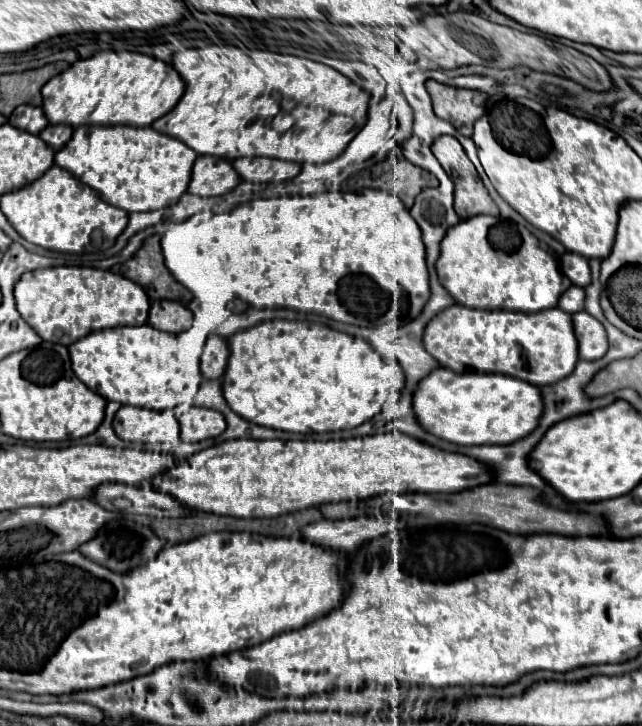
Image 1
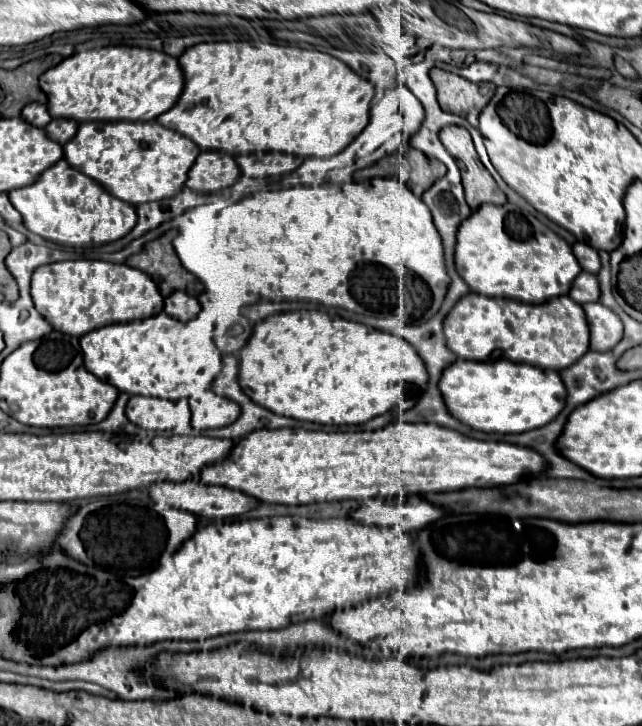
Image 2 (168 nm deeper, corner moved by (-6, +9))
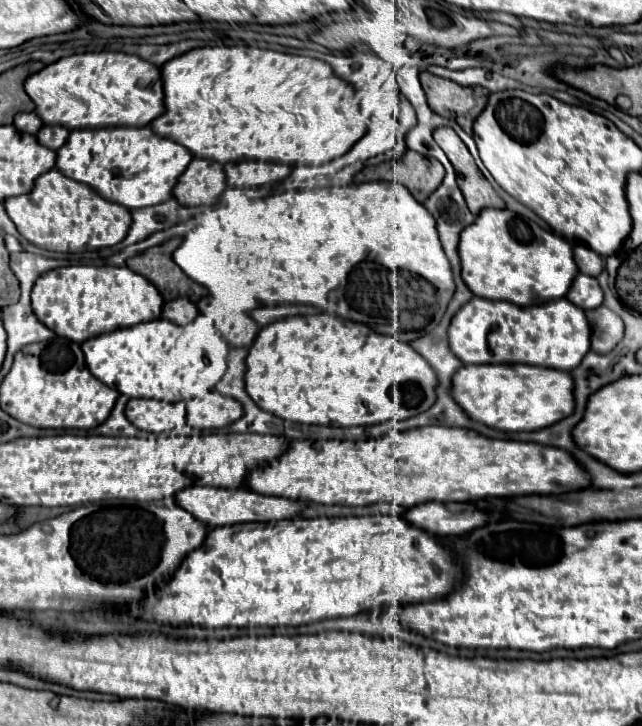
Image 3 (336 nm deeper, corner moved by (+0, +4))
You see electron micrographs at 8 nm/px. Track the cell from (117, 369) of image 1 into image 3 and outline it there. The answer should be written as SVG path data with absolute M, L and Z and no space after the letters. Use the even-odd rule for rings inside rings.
M199 315L189 325L175 325L165 319L137 323L133 327L125 327L125 329L119 329L113 333L93 337L93 339L85 341L81 345L81 349L85 353L89 371L97 379L101 379L105 385L117 389L119 393L123 393L127 397L153 397L153 399L169 401L169 403L189 401L201 393L211 391L227 371L227 353L229 353L227 341L219 335L213 321L205 315Z

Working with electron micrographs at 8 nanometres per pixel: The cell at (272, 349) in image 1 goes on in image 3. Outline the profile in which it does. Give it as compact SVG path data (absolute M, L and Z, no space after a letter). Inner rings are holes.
M337 315L289 317L263 327L245 363L251 399L295 423L375 425L415 417L435 403L437 375L411 345Z

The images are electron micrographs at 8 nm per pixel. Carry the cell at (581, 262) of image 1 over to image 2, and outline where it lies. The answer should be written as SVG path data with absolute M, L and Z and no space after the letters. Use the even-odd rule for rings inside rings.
M577 242L573 246L573 254L575 254L575 258L579 258L579 264L583 266L583 270L587 270L591 274L597 274L599 272L601 262L599 262L599 254L597 254L595 248L591 248L585 242Z

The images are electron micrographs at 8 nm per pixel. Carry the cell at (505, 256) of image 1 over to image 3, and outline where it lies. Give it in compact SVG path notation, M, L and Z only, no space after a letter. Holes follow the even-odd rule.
M483 209L477 221L461 233L459 255L463 281L477 297L501 299L521 307L565 297L577 275L567 239L541 229L533 221L527 225L509 209Z

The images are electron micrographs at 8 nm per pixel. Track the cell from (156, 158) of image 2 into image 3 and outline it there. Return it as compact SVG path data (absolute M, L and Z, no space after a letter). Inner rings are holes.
M105 127L71 131L67 143L57 151L55 167L69 179L87 183L103 199L139 209L171 199L171 189L191 159L193 155L183 145L155 135L151 127Z

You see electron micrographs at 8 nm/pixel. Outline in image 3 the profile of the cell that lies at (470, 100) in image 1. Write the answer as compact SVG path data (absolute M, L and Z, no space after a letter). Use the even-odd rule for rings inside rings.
M427 71L421 73L421 85L425 87L429 107L447 119L455 119L471 135L471 125L485 109L487 95L477 95L473 87L463 87Z

